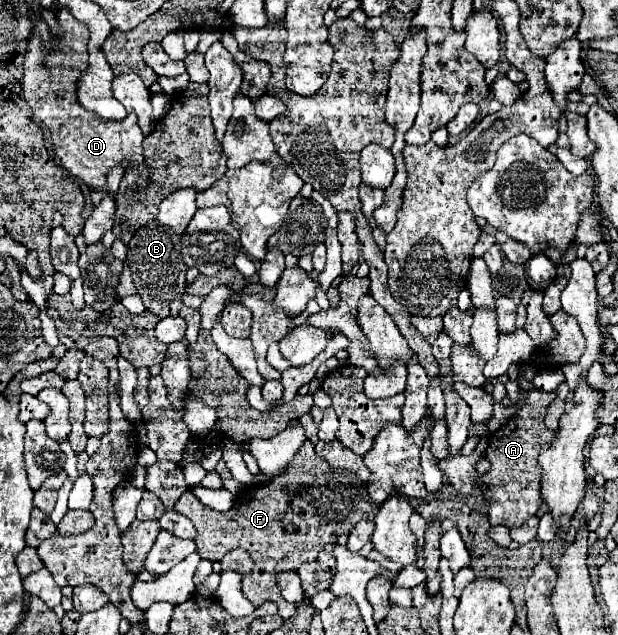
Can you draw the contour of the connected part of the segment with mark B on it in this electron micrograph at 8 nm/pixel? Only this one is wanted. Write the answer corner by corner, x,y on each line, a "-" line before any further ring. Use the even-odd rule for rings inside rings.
152,220
144,228
136,230
132,240
128,242
128,256
126,264
132,270
132,280
136,292
142,296
144,306
158,314
160,318
178,316
182,308
182,296
186,286
186,264
180,258
180,236
176,236
168,226
160,226
160,222

